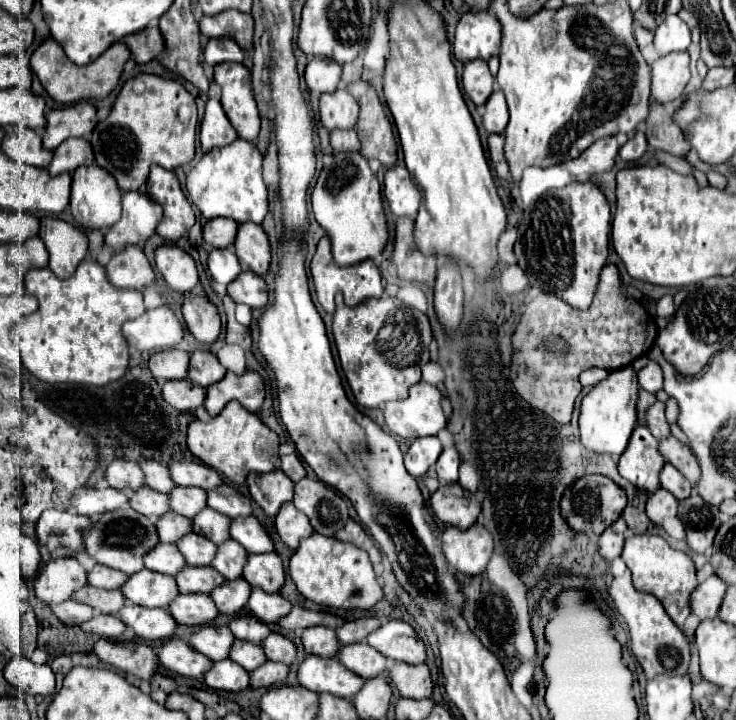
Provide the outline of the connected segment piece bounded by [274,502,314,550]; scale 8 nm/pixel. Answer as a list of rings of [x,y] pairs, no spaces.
[[[286,502],[286,506],[282,506],[274,524],[282,542],[292,550],[298,548],[302,538],[308,538],[314,532],[310,522],[306,522],[306,516],[300,510],[296,510],[292,502]]]

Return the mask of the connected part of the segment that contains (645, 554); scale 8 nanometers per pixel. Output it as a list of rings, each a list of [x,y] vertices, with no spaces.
[[[652,534],[628,536],[622,558],[632,572],[634,588],[640,592],[654,594],[662,602],[666,614],[682,628],[686,618],[690,616],[690,594],[698,586],[696,568],[694,568],[692,558],[684,552],[672,550],[662,536],[652,536]]]

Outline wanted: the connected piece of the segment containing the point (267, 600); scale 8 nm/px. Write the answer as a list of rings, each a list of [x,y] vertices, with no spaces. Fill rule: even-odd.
[[[252,588],[248,598],[248,610],[264,622],[278,622],[278,618],[288,614],[286,610],[290,608],[292,604],[286,598],[282,598],[280,594],[268,594],[262,588]]]

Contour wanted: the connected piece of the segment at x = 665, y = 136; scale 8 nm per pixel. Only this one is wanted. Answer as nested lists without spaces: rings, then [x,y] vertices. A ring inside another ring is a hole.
[[[652,102],[650,106],[650,116],[646,120],[646,138],[650,148],[674,156],[686,156],[690,150],[688,140],[684,138],[680,126],[674,122],[672,108],[660,102]]]

